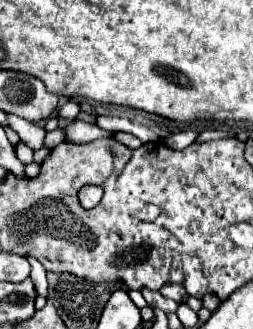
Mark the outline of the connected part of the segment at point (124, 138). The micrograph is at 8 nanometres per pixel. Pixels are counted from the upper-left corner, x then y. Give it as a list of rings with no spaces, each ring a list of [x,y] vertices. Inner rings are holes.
[[[114,132],[112,134],[120,144],[124,144],[124,146],[128,146],[128,148],[138,148],[138,146],[142,146],[142,142],[136,138],[136,136],[132,136],[132,134],[128,134],[128,132]]]

